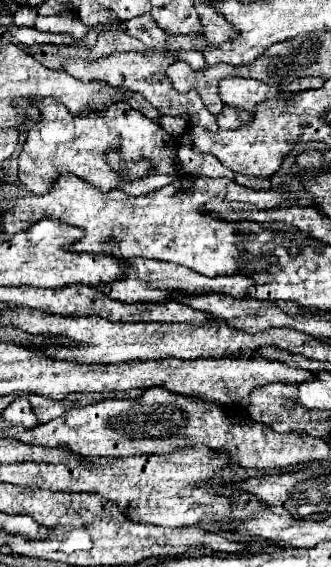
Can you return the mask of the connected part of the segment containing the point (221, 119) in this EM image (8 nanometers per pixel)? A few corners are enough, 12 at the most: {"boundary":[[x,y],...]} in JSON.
{"boundary":[[224,105],[216,117],[220,129],[236,129],[250,121],[244,113]]}

